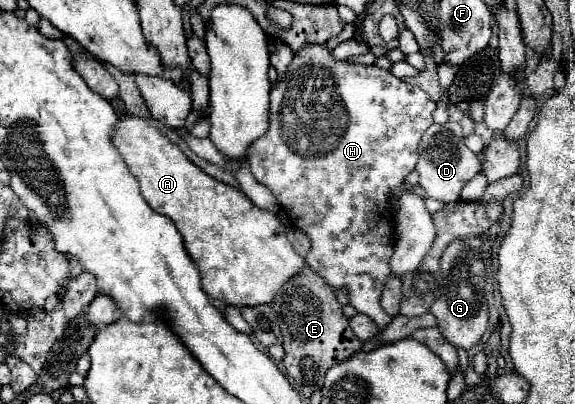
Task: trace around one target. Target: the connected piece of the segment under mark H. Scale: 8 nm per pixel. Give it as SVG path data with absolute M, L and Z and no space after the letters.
M313 45L313 47L303 47L295 57L293 63L289 65L289 71L285 75L285 79L279 79L279 83L273 87L271 91L271 117L269 117L269 131L257 139L257 143L253 143L253 147L249 149L249 169L253 173L253 177L265 185L277 199L277 203L287 211L289 219L311 239L311 249L307 253L307 265L319 273L335 291L339 289L347 289L349 295L349 303L359 311L369 315L379 329L383 329L389 323L389 315L385 315L385 311L379 305L381 299L381 291L383 285L389 277L389 259L393 255L393 207L391 207L391 191L395 187L399 187L405 177L415 169L415 161L417 161L417 145L421 141L423 131L433 123L433 111L435 111L435 101L419 87L413 87L409 83L405 83L403 79L397 79L393 75L389 75L389 71L379 69L375 65L351 65L347 61L335 61L331 57L331 51L325 45Z

